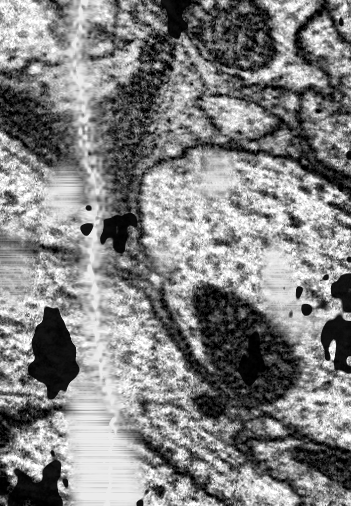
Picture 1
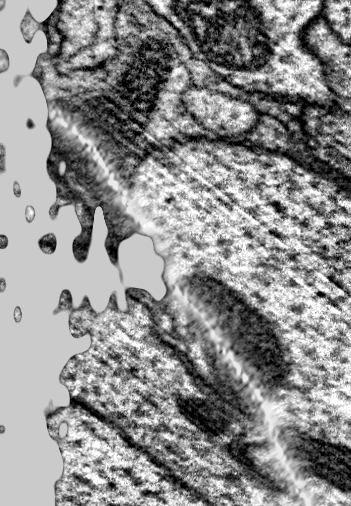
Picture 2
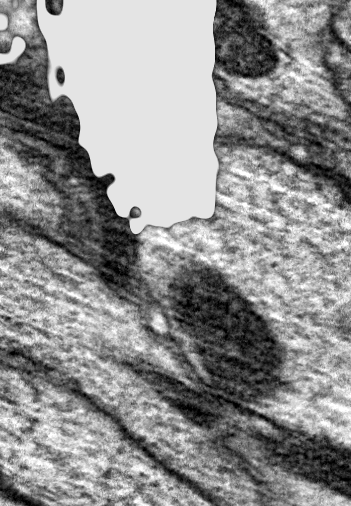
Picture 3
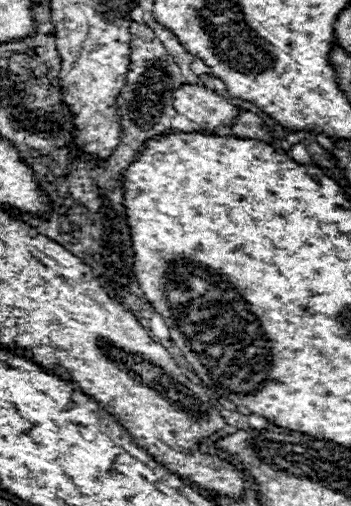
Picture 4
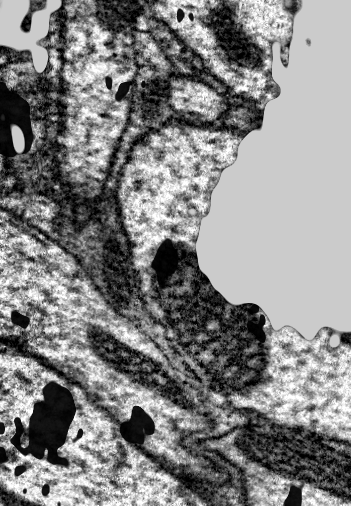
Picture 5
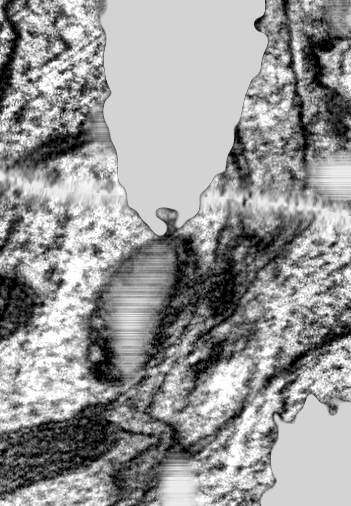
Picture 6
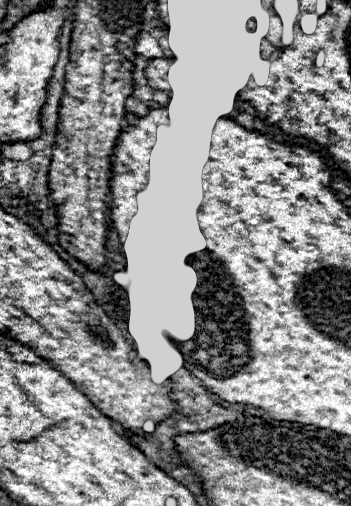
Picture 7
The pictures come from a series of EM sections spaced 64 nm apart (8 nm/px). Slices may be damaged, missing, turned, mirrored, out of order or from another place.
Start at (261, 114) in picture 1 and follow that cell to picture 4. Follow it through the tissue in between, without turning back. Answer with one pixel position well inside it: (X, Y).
(198, 104)

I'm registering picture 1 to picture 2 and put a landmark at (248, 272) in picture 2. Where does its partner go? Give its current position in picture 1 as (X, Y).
(253, 273)

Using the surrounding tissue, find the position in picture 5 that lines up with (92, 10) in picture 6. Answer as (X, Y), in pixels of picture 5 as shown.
(266, 8)

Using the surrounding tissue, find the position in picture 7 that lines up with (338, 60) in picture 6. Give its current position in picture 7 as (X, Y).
(20, 58)

